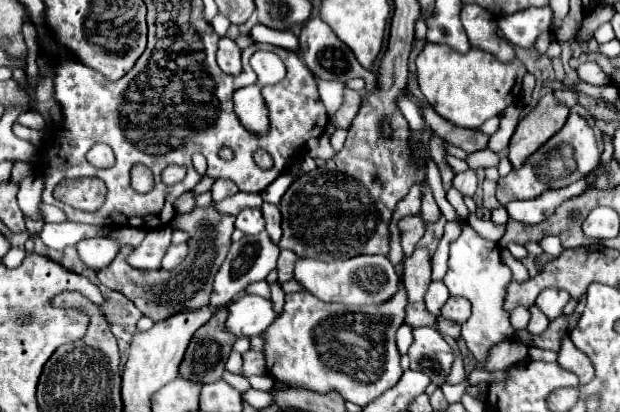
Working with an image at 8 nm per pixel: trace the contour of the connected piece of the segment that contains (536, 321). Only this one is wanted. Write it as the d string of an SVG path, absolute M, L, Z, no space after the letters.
M530 306L530 312L532 312L532 318L530 318L530 324L526 330L532 336L540 336L548 328L548 318L544 318L544 314L540 314L540 310L536 306Z

